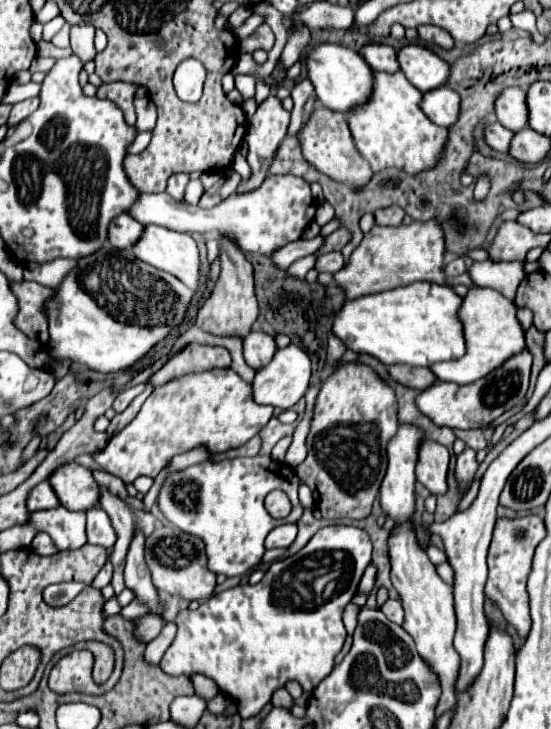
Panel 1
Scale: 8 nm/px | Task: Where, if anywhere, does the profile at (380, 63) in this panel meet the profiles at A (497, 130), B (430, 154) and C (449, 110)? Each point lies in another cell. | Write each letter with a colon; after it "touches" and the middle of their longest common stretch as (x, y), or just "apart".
A: apart
B: touches (385, 70)
C: apart

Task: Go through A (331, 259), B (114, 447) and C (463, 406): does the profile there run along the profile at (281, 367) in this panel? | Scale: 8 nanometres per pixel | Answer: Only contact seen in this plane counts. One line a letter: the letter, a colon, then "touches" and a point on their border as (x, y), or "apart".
A: apart
B: touches (256, 401)
C: apart

